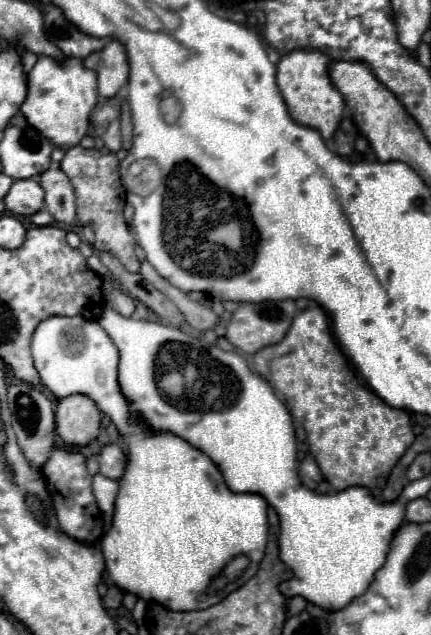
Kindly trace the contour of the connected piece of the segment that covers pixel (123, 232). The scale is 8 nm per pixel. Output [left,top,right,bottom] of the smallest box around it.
[59,146,139,272]

